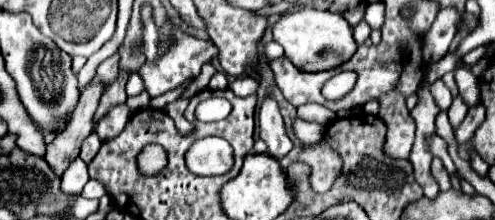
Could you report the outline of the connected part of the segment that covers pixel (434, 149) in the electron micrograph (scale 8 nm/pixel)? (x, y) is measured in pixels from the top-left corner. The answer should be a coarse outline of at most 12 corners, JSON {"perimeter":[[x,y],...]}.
{"perimeter":[[437,134],[428,138],[433,156],[440,158],[451,174],[457,168],[447,152],[446,142]]}

